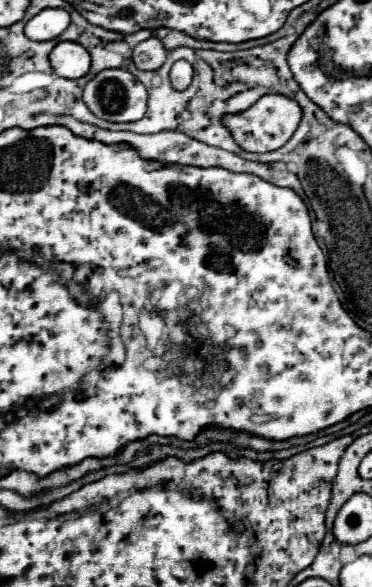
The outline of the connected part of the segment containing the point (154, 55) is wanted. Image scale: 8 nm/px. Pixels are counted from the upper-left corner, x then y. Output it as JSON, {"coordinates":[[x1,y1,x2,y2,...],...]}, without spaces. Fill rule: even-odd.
{"coordinates":[[151,37,147,41,141,41,135,49,133,49,133,63,137,69,143,71,155,71,165,63,167,51,163,47,163,43,157,37]]}

